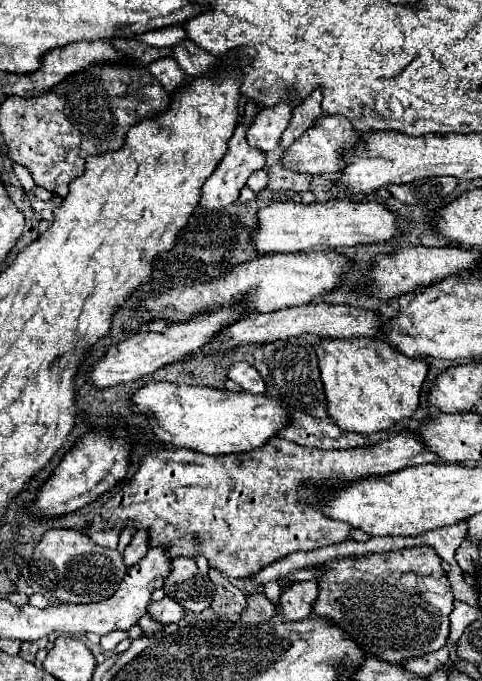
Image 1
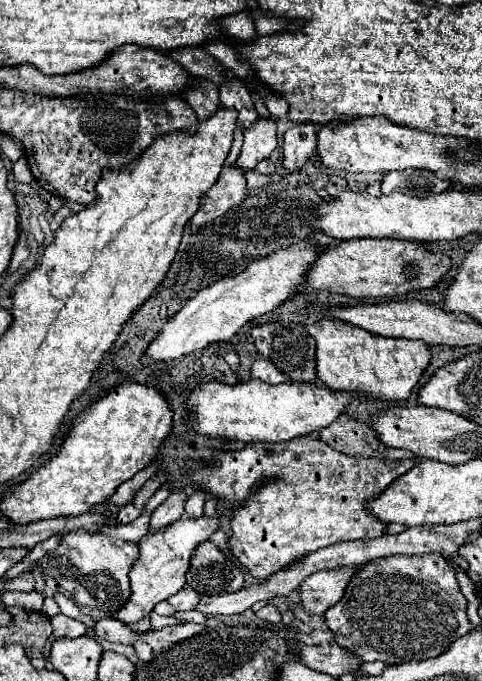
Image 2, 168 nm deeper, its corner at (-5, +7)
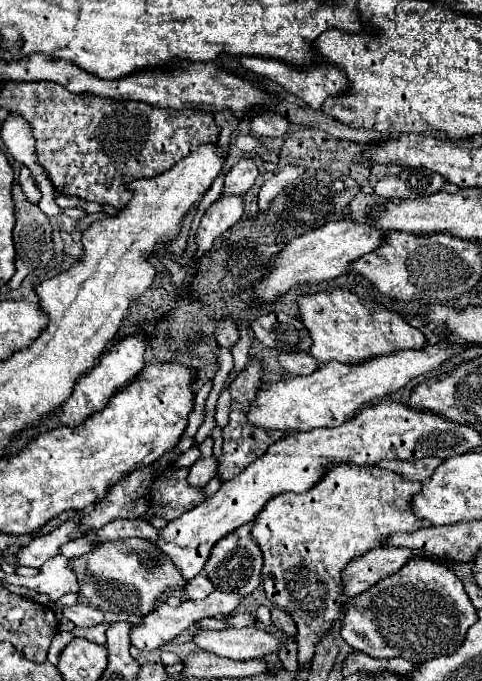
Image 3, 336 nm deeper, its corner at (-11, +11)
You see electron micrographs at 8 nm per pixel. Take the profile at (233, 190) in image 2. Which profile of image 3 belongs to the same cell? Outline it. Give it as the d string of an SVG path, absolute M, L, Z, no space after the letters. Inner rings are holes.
M220 197L206 209L206 213L200 219L200 227L196 231L196 247L198 247L194 253L196 259L200 259L206 251L210 251L214 241L236 221L240 221L244 211L242 201L244 201L242 197Z

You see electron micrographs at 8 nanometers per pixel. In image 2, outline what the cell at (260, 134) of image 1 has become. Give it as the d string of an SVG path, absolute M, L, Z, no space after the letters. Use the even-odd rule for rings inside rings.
M258 117L250 129L244 131L244 147L236 165L244 171L252 171L262 159L266 159L278 147L276 123L270 117Z

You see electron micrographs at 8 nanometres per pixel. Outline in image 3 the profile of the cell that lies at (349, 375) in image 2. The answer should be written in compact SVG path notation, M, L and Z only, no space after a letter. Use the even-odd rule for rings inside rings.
M342 287L318 291L312 295L300 295L298 307L302 323L312 339L310 355L318 363L340 361L350 365L372 355L390 353L396 349L420 349L426 345L424 333L412 327L404 317L378 303L368 303L360 295Z

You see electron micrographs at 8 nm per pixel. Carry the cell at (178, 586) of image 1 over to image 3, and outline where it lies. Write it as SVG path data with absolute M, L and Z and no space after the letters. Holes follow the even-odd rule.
M246 523L242 527L238 527L236 531L232 531L230 535L222 537L212 553L210 553L210 561L204 567L204 573L212 579L212 583L216 585L216 589L224 591L224 593L238 593L242 597L248 597L256 591L256 587L260 585L262 577L262 551L258 547L258 543L252 539L250 531L252 531L252 523Z

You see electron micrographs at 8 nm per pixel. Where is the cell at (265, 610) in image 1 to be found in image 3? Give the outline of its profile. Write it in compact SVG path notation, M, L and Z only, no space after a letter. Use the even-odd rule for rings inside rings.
M274 607L274 609L272 609L272 621L274 621L274 625L276 625L286 637L296 637L296 625L294 625L292 617L290 617L284 609Z

